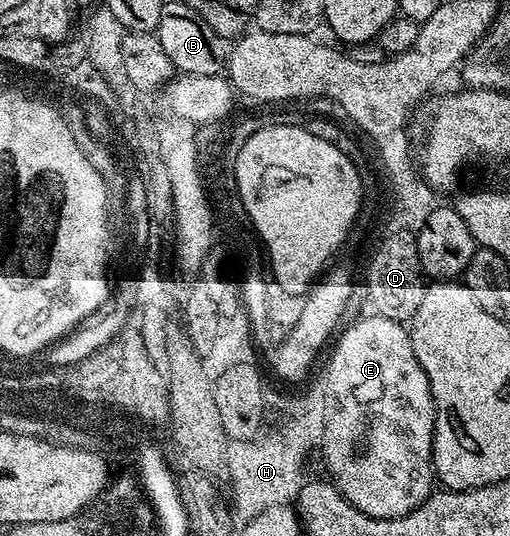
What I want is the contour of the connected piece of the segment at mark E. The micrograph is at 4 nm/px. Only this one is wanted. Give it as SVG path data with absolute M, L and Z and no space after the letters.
M369 313L366 319L347 327L340 332L341 340L339 335L332 348L337 359L328 356L333 362L333 371L329 371L329 395L333 395L333 401L319 440L321 455L325 458L326 469L333 474L333 486L351 505L355 505L355 509L376 519L402 519L435 491L433 430L437 407L433 403L431 385L415 357L406 324Z

